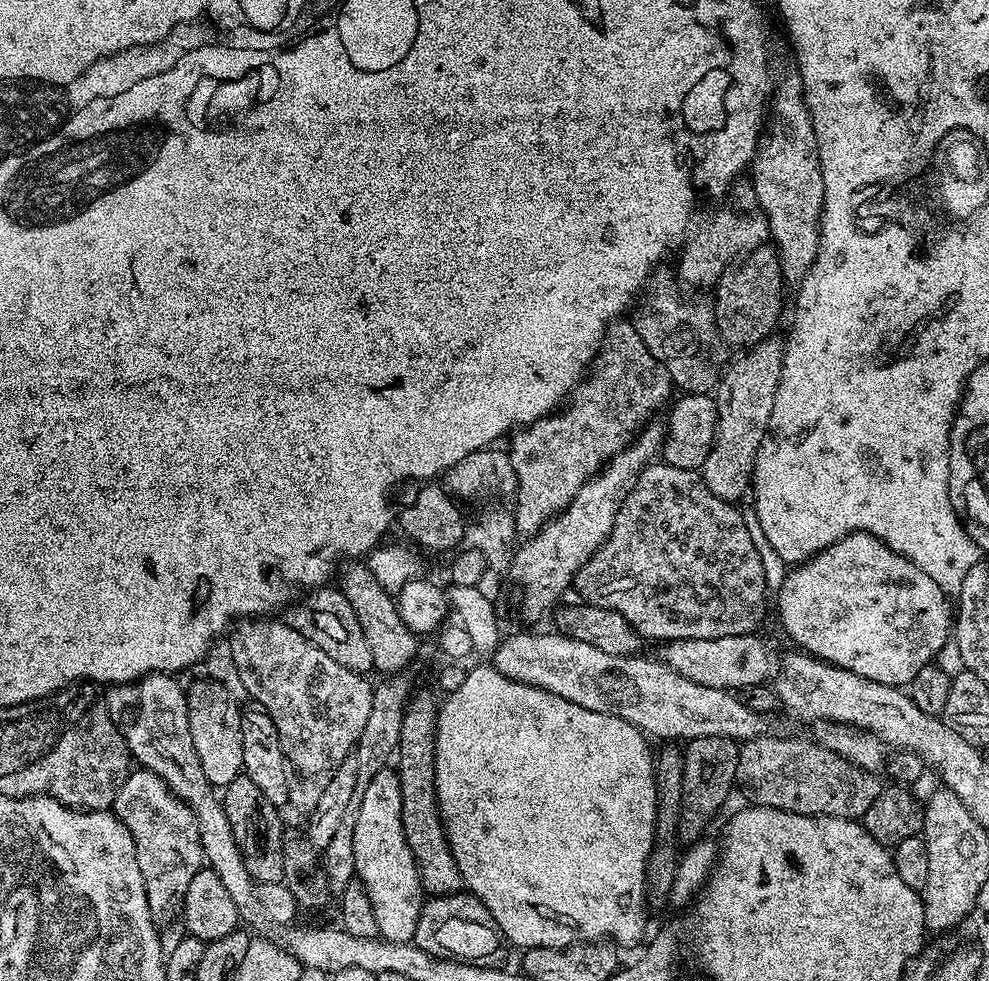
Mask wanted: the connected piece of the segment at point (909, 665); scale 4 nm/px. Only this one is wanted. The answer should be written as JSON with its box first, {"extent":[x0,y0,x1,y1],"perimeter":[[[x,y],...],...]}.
{"extent":[778,532,954,686],"perimeter":[[[852,532],[849,536],[843,536],[838,542],[834,542],[829,548],[824,548],[813,556],[811,560],[806,560],[802,564],[795,565],[787,573],[782,586],[778,591],[780,597],[780,624],[784,627],[789,638],[793,640],[797,649],[803,650],[809,656],[815,656],[817,660],[822,660],[826,664],[833,664],[835,668],[841,668],[847,672],[858,674],[862,678],[870,678],[874,682],[882,682],[893,686],[907,686],[912,683],[913,678],[926,665],[933,663],[936,655],[944,648],[944,643],[949,643],[950,633],[954,628],[954,608],[950,603],[950,598],[926,570],[914,566],[912,560],[904,556],[899,556],[894,550],[890,550],[878,538],[874,538],[865,532]]]}

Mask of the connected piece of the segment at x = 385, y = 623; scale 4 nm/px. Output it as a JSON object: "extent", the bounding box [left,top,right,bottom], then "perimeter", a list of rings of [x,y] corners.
{"extent":[338,562,417,674],"perimeter":[[[352,562],[345,568],[348,569],[339,573],[338,587],[350,606],[354,606],[354,614],[358,616],[358,626],[362,626],[366,646],[370,646],[373,669],[377,673],[382,672],[380,674],[403,673],[408,668],[407,664],[417,659],[417,633],[411,632],[406,622],[402,622],[393,595],[375,580],[367,563]]]}

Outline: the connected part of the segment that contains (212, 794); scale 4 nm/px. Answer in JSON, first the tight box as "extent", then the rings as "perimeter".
{"extent":[103,672,262,925],"perimeter":[[[152,672],[148,676],[141,676],[140,679],[133,680],[130,684],[113,684],[105,691],[108,693],[103,693],[104,706],[108,709],[108,716],[116,725],[117,731],[122,734],[131,759],[139,767],[146,768],[162,777],[170,791],[190,806],[190,810],[196,815],[198,822],[205,861],[215,870],[218,878],[222,878],[222,883],[226,886],[227,892],[230,893],[230,898],[234,898],[234,906],[238,910],[241,921],[245,925],[247,923],[256,924],[262,920],[260,903],[256,894],[257,883],[246,870],[246,862],[242,862],[242,854],[234,842],[230,822],[226,822],[226,810],[217,789],[208,781],[206,774],[202,774],[202,766],[198,762],[198,754],[194,750],[194,738],[190,738],[188,697],[182,684],[180,688],[180,684],[176,680],[179,679],[175,675]]]}

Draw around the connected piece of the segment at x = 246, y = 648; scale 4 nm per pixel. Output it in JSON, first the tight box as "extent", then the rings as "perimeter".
{"extent":[227,618,373,812],"perimeter":[[[240,618],[231,625],[230,635],[227,637],[228,648],[232,651],[232,664],[236,667],[236,676],[240,679],[240,684],[253,696],[255,703],[263,708],[266,714],[270,714],[270,718],[274,722],[274,726],[278,730],[278,738],[280,745],[284,751],[284,758],[288,761],[288,804],[296,807],[300,812],[312,812],[321,807],[320,799],[326,791],[326,786],[330,780],[334,778],[336,771],[342,766],[344,760],[349,759],[353,755],[353,749],[362,734],[363,726],[366,725],[366,718],[370,715],[370,706],[372,700],[373,685],[367,684],[365,677],[358,672],[351,672],[346,666],[338,666],[338,662],[334,662],[334,658],[330,658],[330,654],[322,654],[322,650],[318,650],[318,646],[314,646],[306,638],[302,638],[302,634],[298,634],[298,630],[294,630],[283,619],[268,620],[272,618]]]}

